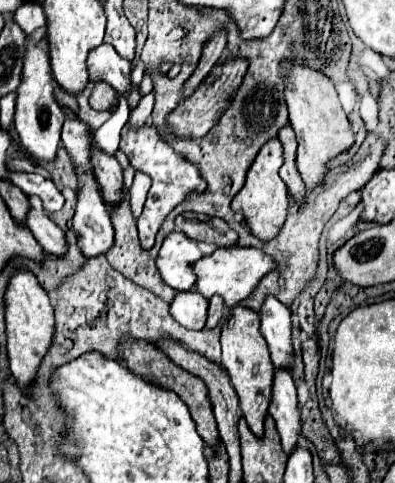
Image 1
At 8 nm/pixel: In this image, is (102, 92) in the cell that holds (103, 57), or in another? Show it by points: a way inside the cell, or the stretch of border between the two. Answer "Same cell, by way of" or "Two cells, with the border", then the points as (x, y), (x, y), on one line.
Two cells, with the border (94, 81), (98, 80), (99, 78), (104, 78), (106, 81), (108, 81), (109, 84), (112, 84), (112, 87), (118, 92), (119, 97)

